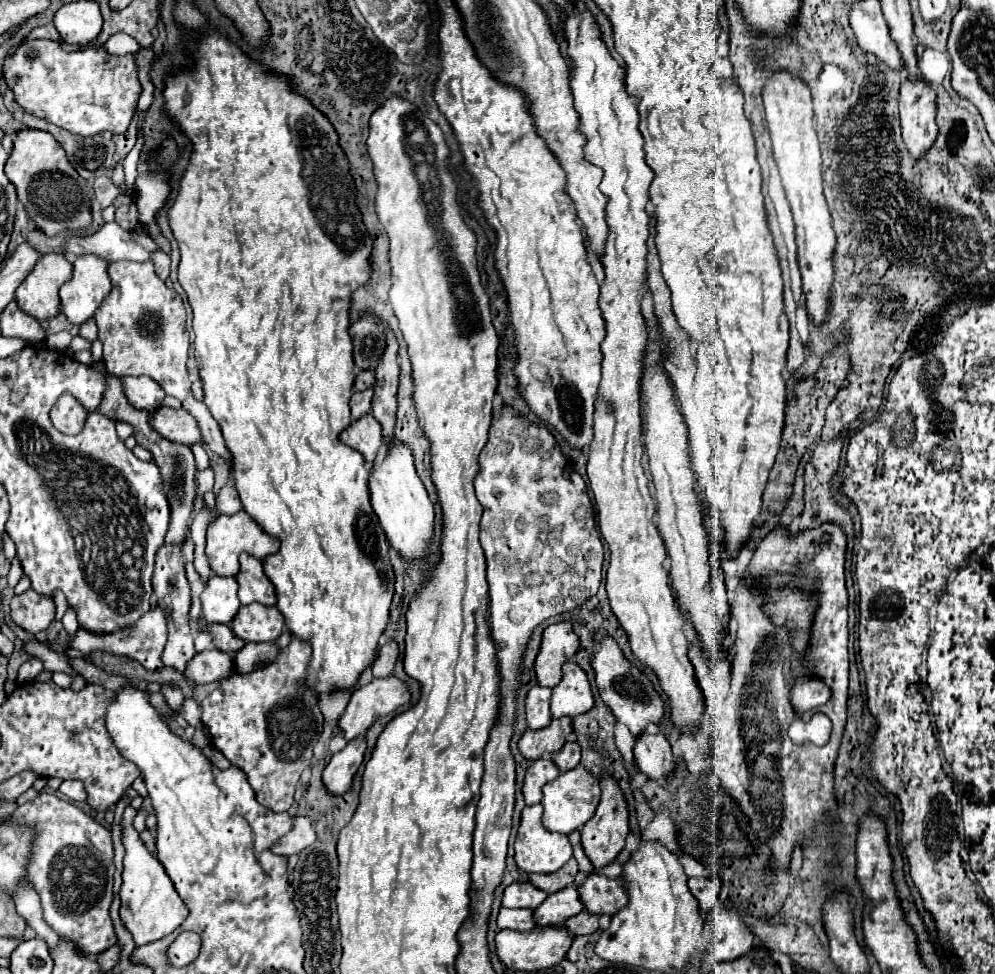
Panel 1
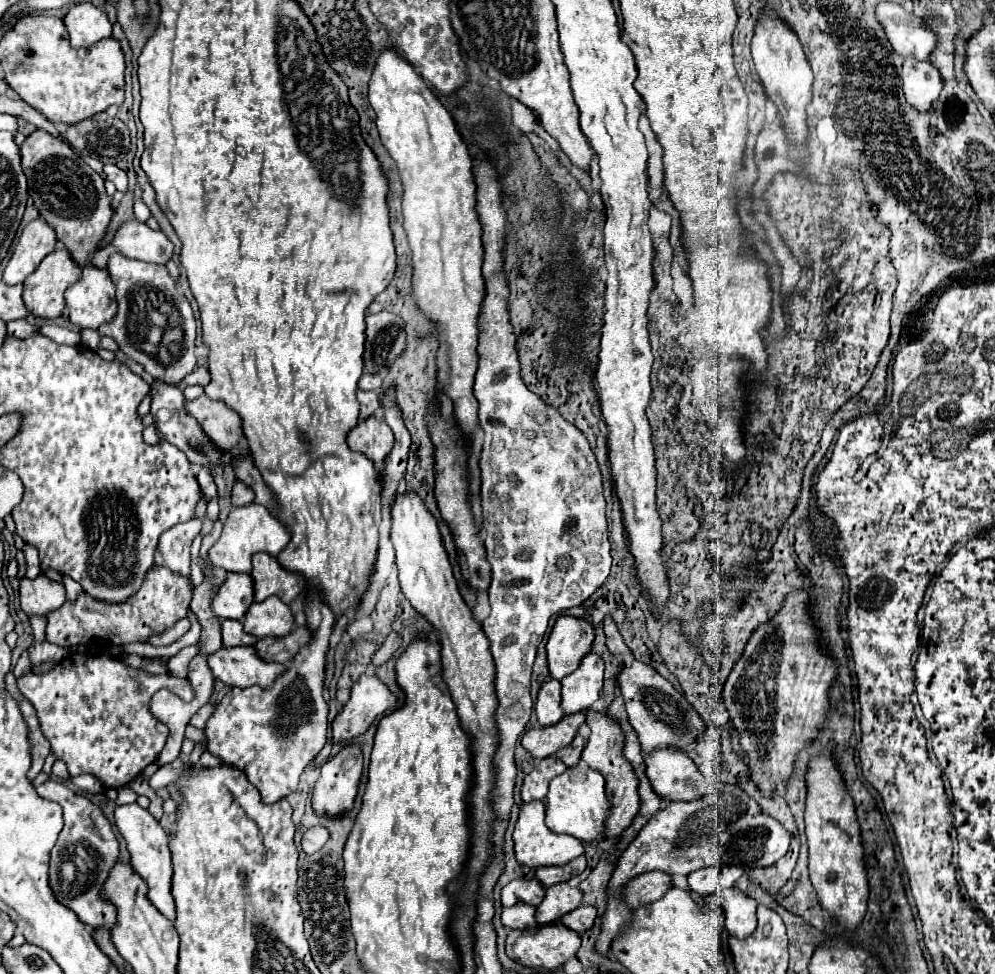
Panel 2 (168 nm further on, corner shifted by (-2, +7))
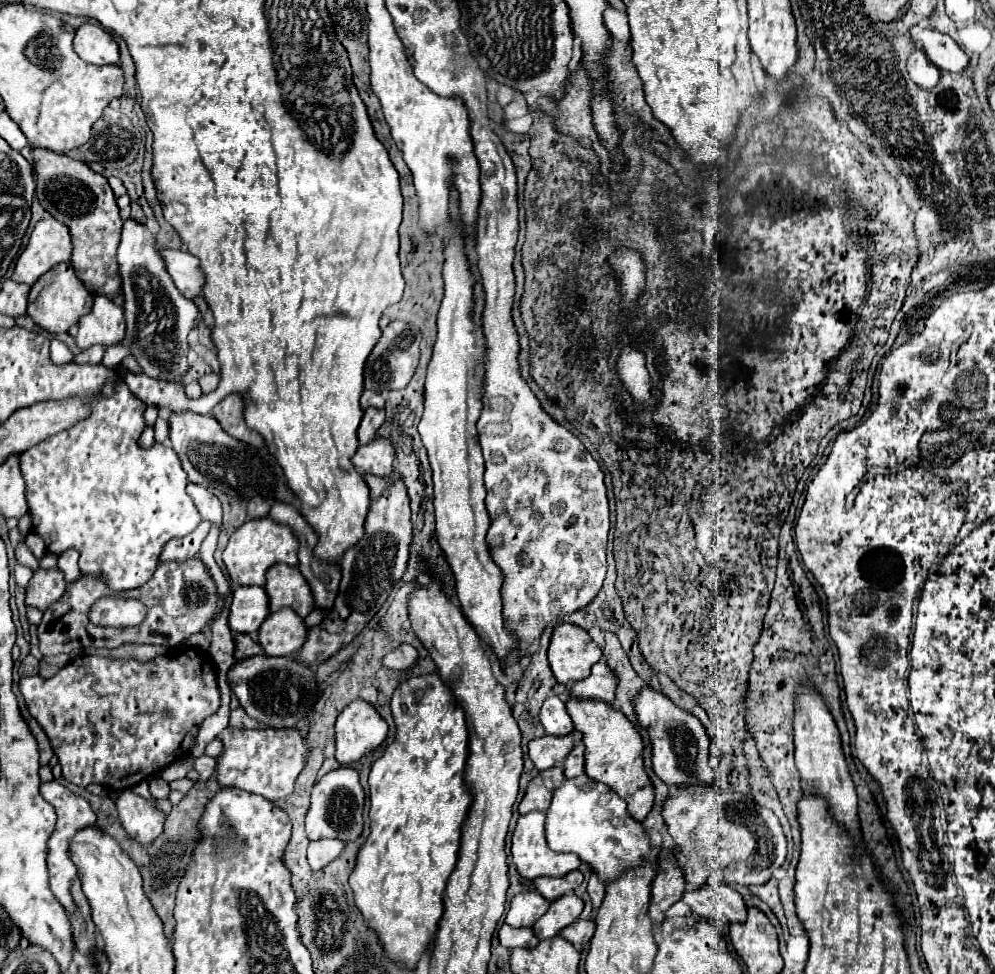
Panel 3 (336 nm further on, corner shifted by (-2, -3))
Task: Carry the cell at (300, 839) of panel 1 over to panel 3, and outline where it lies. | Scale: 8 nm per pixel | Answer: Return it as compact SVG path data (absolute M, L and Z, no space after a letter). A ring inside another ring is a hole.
M319 839L319 841L311 841L307 847L307 859L313 871L323 869L325 865L329 865L331 861L335 861L341 851L345 849L343 841L337 839Z

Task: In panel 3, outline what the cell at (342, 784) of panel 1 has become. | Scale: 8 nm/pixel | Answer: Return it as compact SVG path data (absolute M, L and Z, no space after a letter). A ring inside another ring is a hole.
M339 767L335 771L329 771L321 781L317 781L313 795L311 795L311 807L307 813L307 837L311 841L317 839L339 839L343 843L359 839L363 833L363 805L365 805L365 791L359 783L359 773L353 767Z

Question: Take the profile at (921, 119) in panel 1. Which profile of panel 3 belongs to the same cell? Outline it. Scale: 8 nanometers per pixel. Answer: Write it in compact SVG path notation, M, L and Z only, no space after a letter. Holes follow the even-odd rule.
M915 49L907 61L907 71L919 87L935 87L935 83L941 77L941 71L927 59L927 55L921 49Z

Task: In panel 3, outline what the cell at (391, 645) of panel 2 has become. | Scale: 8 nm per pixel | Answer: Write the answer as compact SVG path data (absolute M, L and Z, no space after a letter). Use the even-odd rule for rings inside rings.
M399 645L397 649L393 649L391 653L385 655L383 659L383 667L389 667L389 669L409 669L417 663L419 659L419 653L415 647L411 645Z

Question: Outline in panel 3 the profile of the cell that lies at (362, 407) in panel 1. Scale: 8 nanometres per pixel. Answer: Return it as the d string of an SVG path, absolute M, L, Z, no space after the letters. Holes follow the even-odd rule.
M367 409L363 413L363 419L357 429L357 439L361 445L369 443L377 435L377 429L381 427L383 419L385 419L385 411L379 411L379 409Z

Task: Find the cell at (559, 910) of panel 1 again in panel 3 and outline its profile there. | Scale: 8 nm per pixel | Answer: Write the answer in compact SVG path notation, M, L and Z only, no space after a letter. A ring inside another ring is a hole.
M563 895L559 899L555 899L549 907L549 911L533 925L533 933L537 935L537 939L549 939L555 937L561 929L565 929L567 925L575 923L579 919L583 911L583 901L577 895Z

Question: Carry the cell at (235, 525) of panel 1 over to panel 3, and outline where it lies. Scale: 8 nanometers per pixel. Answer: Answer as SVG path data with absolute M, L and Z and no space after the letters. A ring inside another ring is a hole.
M263 517L263 519L247 521L231 535L227 549L223 551L223 561L227 565L227 573L233 583L237 583L237 585L265 585L267 567L271 567L275 563L297 565L299 563L297 551L299 551L299 539L293 535L291 527L277 523L269 517Z

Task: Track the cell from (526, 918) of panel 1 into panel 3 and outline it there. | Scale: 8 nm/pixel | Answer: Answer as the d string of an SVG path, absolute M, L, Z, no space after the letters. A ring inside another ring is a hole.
M503 925L499 929L499 943L507 949L515 949L515 947L537 947L539 939L533 935L531 929L523 927L523 929L513 929L509 925Z

